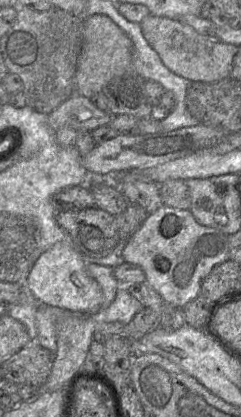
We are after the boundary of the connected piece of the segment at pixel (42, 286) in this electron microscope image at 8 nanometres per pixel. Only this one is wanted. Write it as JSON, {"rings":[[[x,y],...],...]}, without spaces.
{"rings":[[[60,241],[43,252],[27,277],[27,285],[40,302],[80,313],[96,313],[101,309],[102,291],[89,274],[83,255],[73,246]]]}

